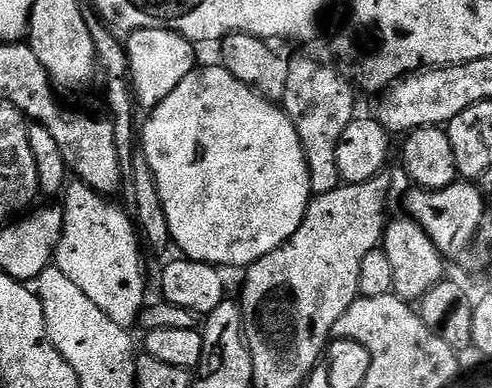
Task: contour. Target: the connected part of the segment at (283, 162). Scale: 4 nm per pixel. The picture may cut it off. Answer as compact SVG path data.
M222 65L207 67L204 71L194 69L159 105L153 108L147 119L147 124L141 127L141 153L147 158L149 169L155 178L157 189L161 193L161 205L165 205L165 217L169 217L169 233L172 244L180 247L182 254L193 262L214 264L219 269L225 267L240 267L246 269L261 257L273 253L301 225L307 207L313 198L309 185L309 169L305 161L305 153L301 141L297 137L297 129L293 121L283 110L270 99L264 99L252 87L246 87L237 77L227 72Z

